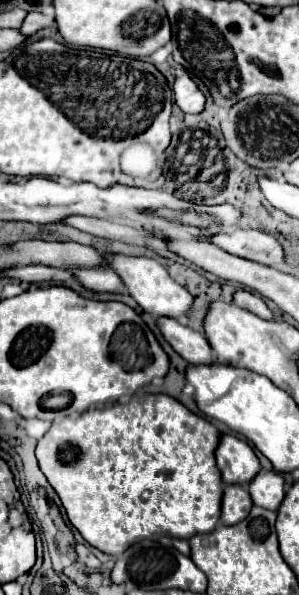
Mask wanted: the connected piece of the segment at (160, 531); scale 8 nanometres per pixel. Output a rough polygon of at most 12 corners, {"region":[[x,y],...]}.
{"region":[[169,395],[53,423],[89,545],[217,527],[219,431]]}

